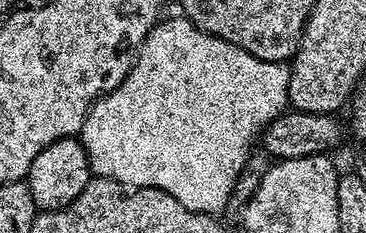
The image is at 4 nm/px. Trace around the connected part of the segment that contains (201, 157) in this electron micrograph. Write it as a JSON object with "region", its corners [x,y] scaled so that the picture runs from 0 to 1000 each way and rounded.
{"region":[[[486,69],[486,77],[462,77],[454,73],[448,90],[437,103],[421,112],[418,129],[396,159],[391,189],[374,215],[374,249],[363,266],[363,288],[358,309],[347,309],[347,326],[336,343],[336,361],[325,361],[311,378],[303,399],[284,408],[265,425],[257,438],[254,459],[243,468],[243,494],[232,502],[232,528],[221,554],[216,579],[216,605],[227,618],[227,635],[238,652],[243,674],[243,721],[246,734],[268,764],[301,764],[317,781],[333,781],[347,807],[383,807],[391,798],[410,798],[413,807],[434,807],[445,824],[456,824],[467,841],[478,841],[478,858],[489,858],[489,876],[500,876],[500,893],[522,893],[533,910],[546,918],[579,918],[585,927],[601,923],[615,897],[615,880],[623,867],[623,845],[631,841],[634,815],[642,807],[648,760],[656,747],[656,730],[669,717],[669,674],[694,639],[691,627],[691,588],[710,579],[721,562],[724,545],[735,536],[746,511],[760,506],[765,489],[781,485],[784,459],[790,455],[790,283],[773,266],[732,266],[730,258],[708,258],[697,240],[678,232],[664,206],[653,206],[642,189],[631,189],[620,172],[607,163],[590,163],[577,155],[566,133],[546,129],[519,77],[503,69]]]}

